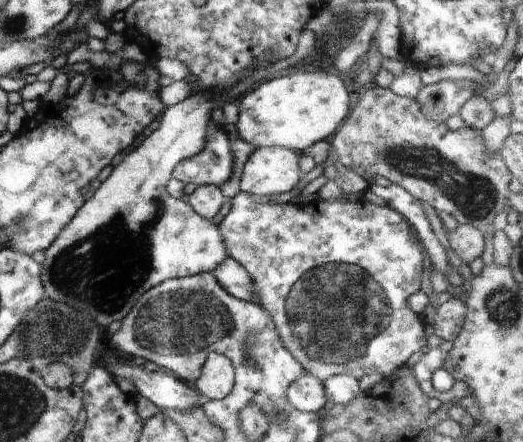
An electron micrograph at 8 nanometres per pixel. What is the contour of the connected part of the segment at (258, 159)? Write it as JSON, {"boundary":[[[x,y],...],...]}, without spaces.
{"boundary":[[[268,146],[255,149],[242,171],[240,189],[258,197],[278,195],[293,197],[302,171],[300,154],[290,148]]]}

